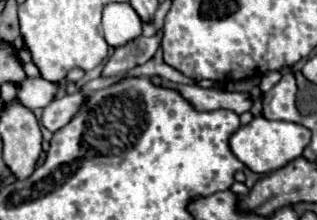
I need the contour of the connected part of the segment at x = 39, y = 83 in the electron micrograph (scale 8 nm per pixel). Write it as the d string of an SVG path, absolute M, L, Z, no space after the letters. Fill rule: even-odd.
M26 78L18 86L16 96L20 104L24 104L28 110L40 110L40 108L46 108L50 100L54 100L56 88L58 86L54 82L48 82L44 78Z

